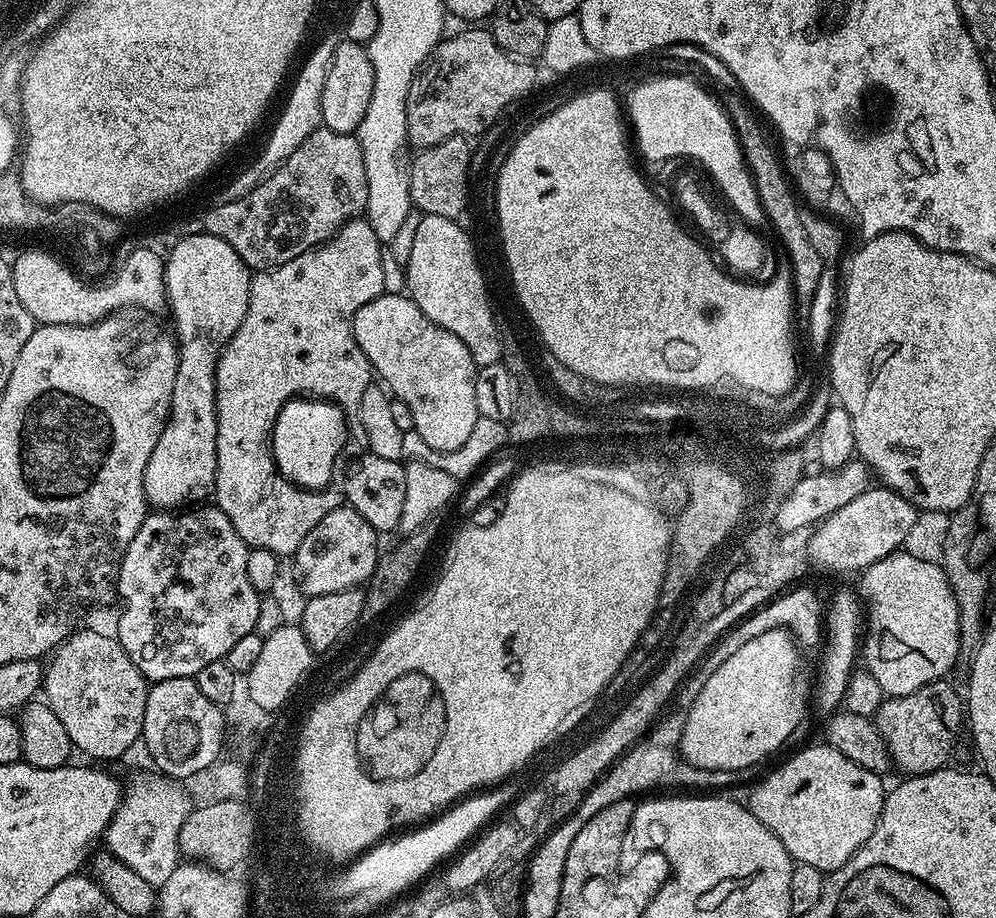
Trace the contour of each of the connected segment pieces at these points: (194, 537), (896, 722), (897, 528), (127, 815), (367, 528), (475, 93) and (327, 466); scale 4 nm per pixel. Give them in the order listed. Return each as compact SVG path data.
M192 506L187 510L152 510L144 517L138 534L126 546L126 554L120 560L120 575L116 578L116 590L118 593L118 605L120 604L120 617L116 620L114 635L125 648L126 654L134 662L134 666L144 675L148 682L157 680L169 680L170 678L182 678L183 676L196 677L202 666L210 666L210 662L224 660L228 651L234 647L234 642L246 638L246 634L256 631L256 622L260 605L262 603L261 593L250 586L250 578L246 575L246 558L248 557L248 545L230 526L230 518L221 508L215 506Z
M947 679L935 680L922 690L905 696L889 696L876 712L874 723L882 742L886 742L892 763L908 776L930 774L945 767L956 748L960 731L966 728L966 704Z
M869 486L854 502L846 502L842 510L815 525L808 544L807 559L832 572L859 574L874 562L903 549L904 539L914 525L918 509L902 494L883 486Z
M163 774L136 775L123 789L122 806L113 814L102 840L108 843L109 853L158 890L176 869L180 853L178 834L188 817L190 799L175 779Z
M341 506L330 510L306 538L302 538L302 546L291 557L292 576L298 587L304 591L305 597L331 593L333 589L343 588L353 581L364 579L373 573L378 559L376 552L378 534L353 508Z
M487 27L465 28L468 29L457 36L449 35L441 39L431 56L424 61L423 68L417 72L416 79L412 81L406 102L406 126L408 144L414 146L413 149L429 148L442 142L447 136L479 137L480 133L485 132L507 109L531 93L528 91L536 80L536 72L528 65L531 63L527 59L514 57L501 50Z
M293 398L284 404L272 428L270 447L277 471L287 480L308 491L325 489L334 472L334 464L350 429L344 411L332 401L319 398Z

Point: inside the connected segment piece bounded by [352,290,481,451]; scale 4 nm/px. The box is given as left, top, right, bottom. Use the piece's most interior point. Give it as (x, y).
(421, 364)

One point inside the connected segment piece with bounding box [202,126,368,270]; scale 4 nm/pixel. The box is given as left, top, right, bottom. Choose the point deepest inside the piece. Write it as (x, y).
(300, 204)

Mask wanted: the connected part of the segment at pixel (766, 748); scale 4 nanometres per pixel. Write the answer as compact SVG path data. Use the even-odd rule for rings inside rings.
M775 628L766 634L758 634L754 642L730 654L718 670L708 673L706 686L694 698L694 706L687 712L686 726L680 739L680 754L684 762L706 770L730 770L737 772L743 768L756 768L771 752L787 745L791 732L805 719L804 711L810 708L810 696L800 685L801 645L789 629Z

